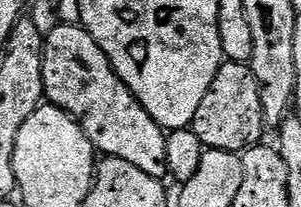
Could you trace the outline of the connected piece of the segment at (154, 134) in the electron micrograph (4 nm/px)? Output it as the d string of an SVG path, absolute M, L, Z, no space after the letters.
M66 23L47 30L42 44L44 57L44 89L49 106L58 107L72 116L88 137L95 152L103 156L129 161L136 169L144 169L148 177L165 180L168 169L167 132L140 105L140 101L124 85L124 81L108 61L104 49L81 25Z

